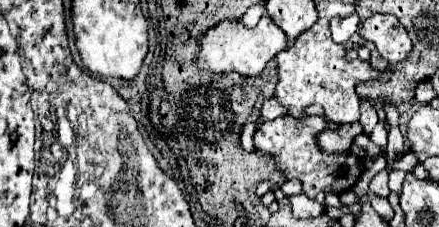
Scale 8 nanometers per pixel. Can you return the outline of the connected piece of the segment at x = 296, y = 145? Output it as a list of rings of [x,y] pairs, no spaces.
[[[280,116],[270,122],[264,122],[256,134],[254,134],[254,144],[258,150],[266,150],[275,158],[277,169],[288,178],[296,178],[302,184],[303,191],[308,194],[308,198],[314,198],[318,192],[324,194],[340,194],[350,190],[358,178],[364,172],[364,162],[348,152],[322,152],[316,144],[318,134],[326,128],[326,122],[320,116],[308,116],[308,118],[294,118],[294,116]]]

